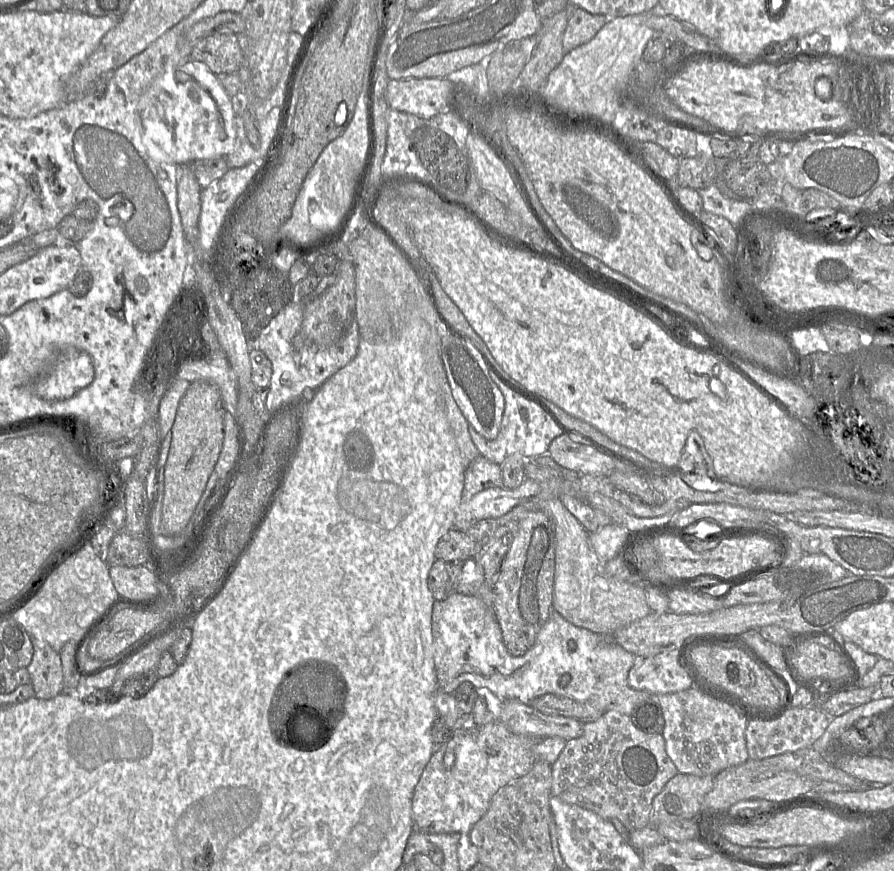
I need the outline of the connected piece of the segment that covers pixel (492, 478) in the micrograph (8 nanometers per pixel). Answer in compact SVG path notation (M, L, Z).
M479 455L466 469L463 502L491 487L503 487L501 467Z

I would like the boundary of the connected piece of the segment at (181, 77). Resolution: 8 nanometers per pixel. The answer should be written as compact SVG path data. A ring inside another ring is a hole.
M189 59L172 70L165 71L146 92L138 110L144 134L177 165L224 158L238 149L242 142L249 143L244 123L233 108L230 95L223 88L217 75L200 61Z

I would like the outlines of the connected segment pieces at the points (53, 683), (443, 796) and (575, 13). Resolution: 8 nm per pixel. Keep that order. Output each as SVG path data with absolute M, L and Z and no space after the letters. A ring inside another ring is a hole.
M32 638L34 653L26 668L35 697L49 700L63 693L63 669L59 652L43 640Z
M495 720L484 726L468 727L467 729L457 729L454 732L450 732L450 738L443 744L437 745L431 759L425 766L421 777L414 789L412 797L412 818L414 823L414 830L424 831L429 833L449 833L449 834L469 834L473 826L483 817L487 812L492 797L497 793L499 789L507 784L517 780L518 778L526 775L536 760L534 746L538 739L517 735L512 733L501 720Z
M573 5L563 36L564 49L568 52L590 41L607 23L603 15L589 13Z

